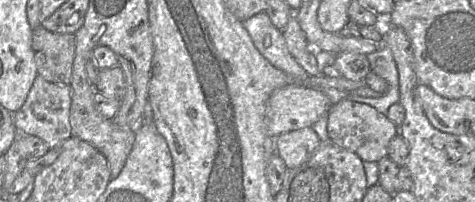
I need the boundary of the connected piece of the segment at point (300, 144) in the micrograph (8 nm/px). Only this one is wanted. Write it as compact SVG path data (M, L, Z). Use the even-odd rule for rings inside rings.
M306 127L276 137L275 153L284 161L287 169L293 169L306 162L320 142L312 127Z

